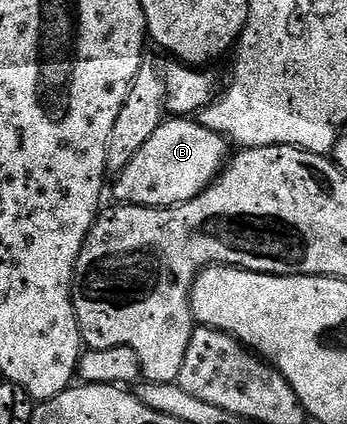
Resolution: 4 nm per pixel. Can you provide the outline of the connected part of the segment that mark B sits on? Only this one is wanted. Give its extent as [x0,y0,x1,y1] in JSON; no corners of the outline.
[112,119,228,209]

